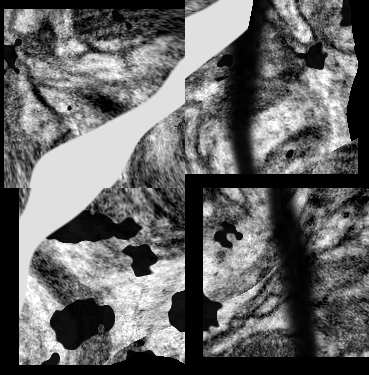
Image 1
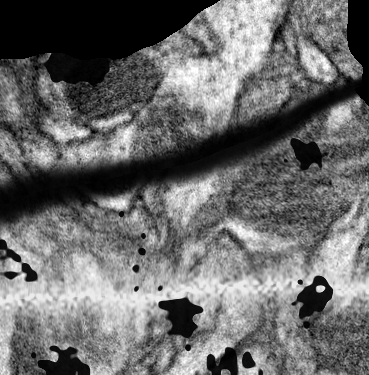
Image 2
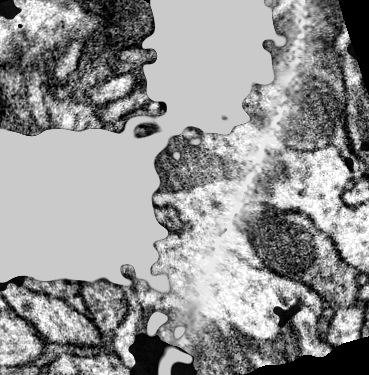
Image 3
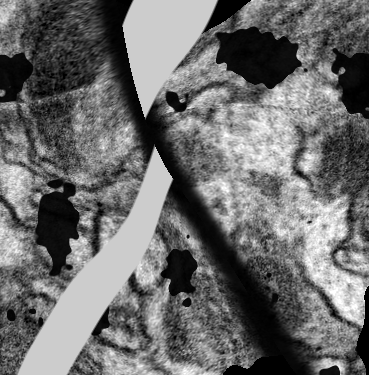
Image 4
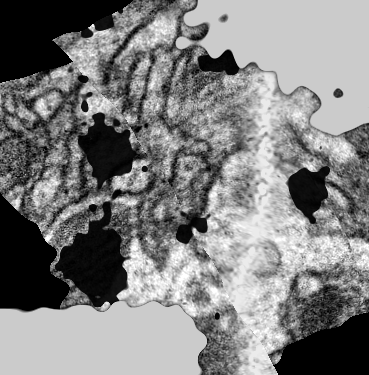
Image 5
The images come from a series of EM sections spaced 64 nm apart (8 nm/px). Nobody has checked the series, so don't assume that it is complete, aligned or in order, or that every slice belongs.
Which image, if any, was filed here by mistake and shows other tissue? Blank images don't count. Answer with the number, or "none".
none

